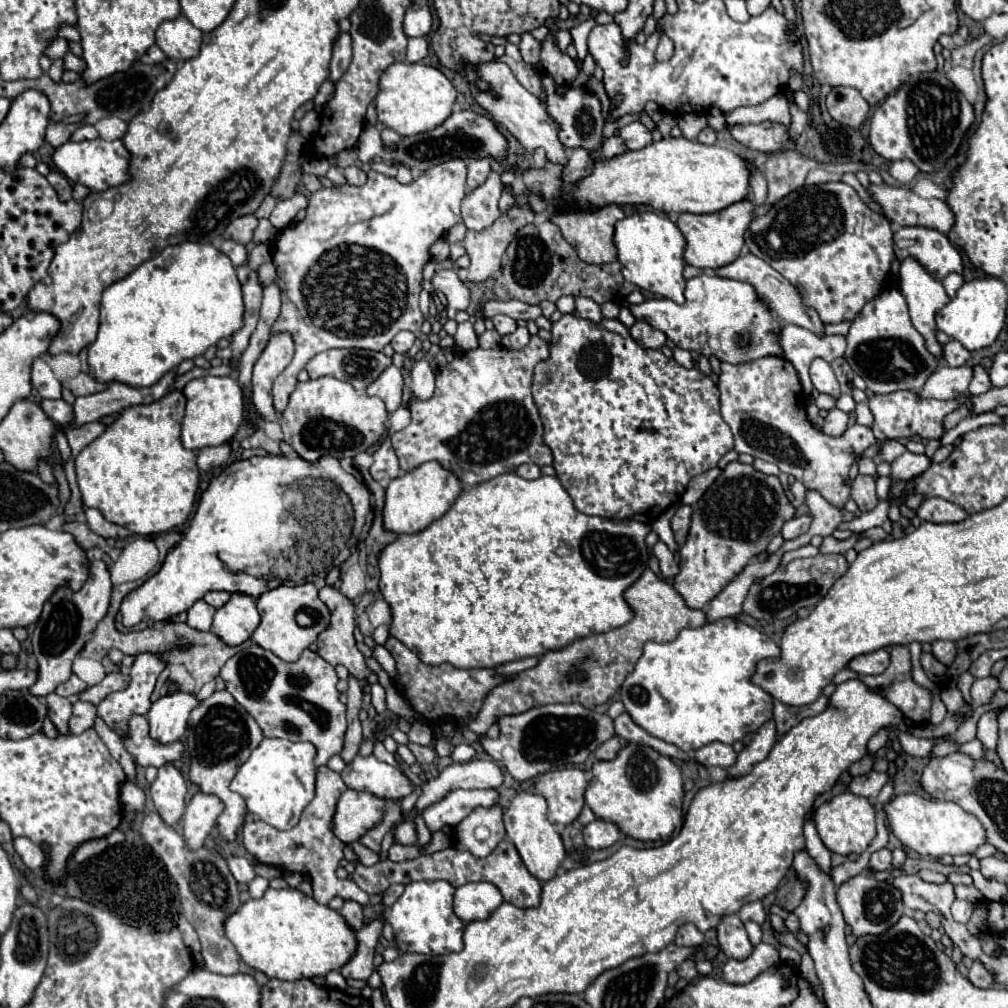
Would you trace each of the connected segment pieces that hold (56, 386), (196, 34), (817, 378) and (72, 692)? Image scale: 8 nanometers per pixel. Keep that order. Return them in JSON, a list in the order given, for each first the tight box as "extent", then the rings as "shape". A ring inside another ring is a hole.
[{"extent":[33,359,61,399],"shape":[[[37,359],[33,363],[33,387],[39,391],[39,395],[43,399],[61,399],[61,383],[55,379],[51,367],[43,361],[43,359]]]},{"extent":[155,15,203,61],"shape":[[[179,15],[177,19],[171,21],[163,21],[157,27],[155,35],[157,35],[157,45],[169,59],[187,61],[199,55],[203,33],[197,27],[193,27],[185,15]]]},{"extent":[809,359,841,397],"shape":[[[813,359],[809,373],[811,373],[813,387],[815,387],[819,393],[827,393],[827,395],[833,395],[833,397],[839,397],[839,395],[841,395],[837,377],[835,377],[831,365],[829,365],[825,359]]]},{"extent":[55,675,87,697],"shape":[[[71,675],[69,681],[61,683],[61,685],[55,689],[55,693],[61,695],[61,697],[75,697],[75,695],[79,695],[79,693],[85,691],[85,689],[87,689],[87,685],[85,685],[77,675]]]}]

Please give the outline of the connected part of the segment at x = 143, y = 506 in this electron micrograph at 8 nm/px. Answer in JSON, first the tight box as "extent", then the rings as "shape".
{"extent":[75,391,199,535],"shape":[[[179,391],[167,393],[163,399],[125,409],[119,419],[107,427],[107,431],[91,441],[75,459],[77,481],[85,507],[95,507],[103,511],[105,519],[127,527],[137,535],[165,533],[187,521],[193,511],[197,489],[199,489],[199,469],[197,455],[181,445],[181,423],[185,415],[185,397]]]}

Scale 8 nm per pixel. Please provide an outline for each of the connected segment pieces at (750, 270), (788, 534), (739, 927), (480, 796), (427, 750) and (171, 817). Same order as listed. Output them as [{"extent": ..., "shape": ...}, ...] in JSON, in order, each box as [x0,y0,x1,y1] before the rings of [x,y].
[{"extent":[715,253,825,337],"shape":[[[747,253],[747,255],[737,257],[733,263],[725,265],[725,267],[719,267],[715,273],[717,273],[719,277],[725,277],[725,279],[737,279],[737,281],[745,281],[745,283],[753,285],[753,289],[755,289],[755,293],[759,295],[759,299],[761,299],[763,303],[767,303],[769,311],[771,311],[775,317],[779,317],[781,321],[793,323],[793,325],[799,325],[799,327],[805,327],[805,329],[813,331],[813,333],[819,335],[819,337],[825,335],[825,325],[823,325],[823,321],[819,319],[817,311],[811,309],[811,307],[805,307],[805,305],[803,305],[803,299],[801,299],[801,293],[797,291],[797,287],[793,287],[783,275],[779,275],[779,273],[777,273],[769,263],[765,263],[763,259]]]},{"extent":[781,515,811,541],"shape":[[[809,515],[793,517],[793,519],[789,519],[789,521],[783,525],[781,535],[783,535],[785,541],[787,541],[787,539],[795,539],[795,537],[799,537],[801,533],[805,533],[805,531],[809,529],[809,525],[811,525],[811,517],[809,517]]]},{"extent":[717,915,753,959],"shape":[[[727,915],[721,919],[721,923],[717,925],[717,939],[723,953],[731,959],[747,959],[753,951],[745,925],[737,915]]]},{"extent":[423,789,499,833],"shape":[[[453,789],[441,801],[423,809],[423,819],[431,833],[439,831],[443,825],[455,827],[461,823],[475,807],[495,807],[499,805],[499,791],[485,789],[485,791],[467,791],[467,789]]]},{"extent":[409,743,437,765],"shape":[[[409,743],[409,749],[413,751],[413,755],[417,757],[417,761],[419,761],[421,765],[429,765],[429,763],[433,763],[433,759],[437,757],[437,753],[435,753],[431,747],[423,747],[423,745]]]},{"extent":[151,765,185,827],"shape":[[[173,765],[159,767],[157,779],[151,783],[151,797],[159,817],[169,825],[177,827],[185,811],[185,779]]]}]

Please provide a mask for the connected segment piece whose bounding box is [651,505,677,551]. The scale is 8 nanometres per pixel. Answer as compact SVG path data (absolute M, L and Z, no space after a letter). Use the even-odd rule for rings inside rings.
M675 505L673 507L669 507L651 527L653 527L653 531L659 535L659 539L671 549L671 551L675 551L677 549L677 543L675 543L675 539L673 539L673 531L671 531L671 525L669 525L669 521L671 521L671 517L673 517L673 513L675 513Z

